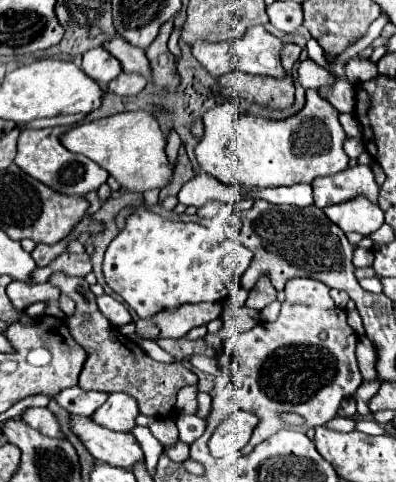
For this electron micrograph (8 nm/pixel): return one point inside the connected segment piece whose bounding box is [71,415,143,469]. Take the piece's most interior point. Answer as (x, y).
(118, 449)

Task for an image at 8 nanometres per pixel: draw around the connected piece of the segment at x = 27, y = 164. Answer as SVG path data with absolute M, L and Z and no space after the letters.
M47 127L47 129L25 129L19 135L17 143L17 157L15 163L31 177L39 179L41 183L49 185L51 189L65 193L65 195L85 195L89 191L97 191L109 177L109 173L91 161L85 155L71 153L63 147L61 135L67 133L69 127Z

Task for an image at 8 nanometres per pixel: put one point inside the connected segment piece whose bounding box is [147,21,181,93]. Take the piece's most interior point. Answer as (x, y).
(165, 75)

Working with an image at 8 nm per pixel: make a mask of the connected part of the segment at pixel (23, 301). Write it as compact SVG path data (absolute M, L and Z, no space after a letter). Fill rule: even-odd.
M11 281L7 285L7 297L9 297L11 305L21 313L29 305L33 305L37 301L45 301L45 303L49 303L49 307L45 311L47 315L63 317L63 311L57 305L59 293L61 291L57 291L57 287L53 287L51 283L17 283L17 281Z

